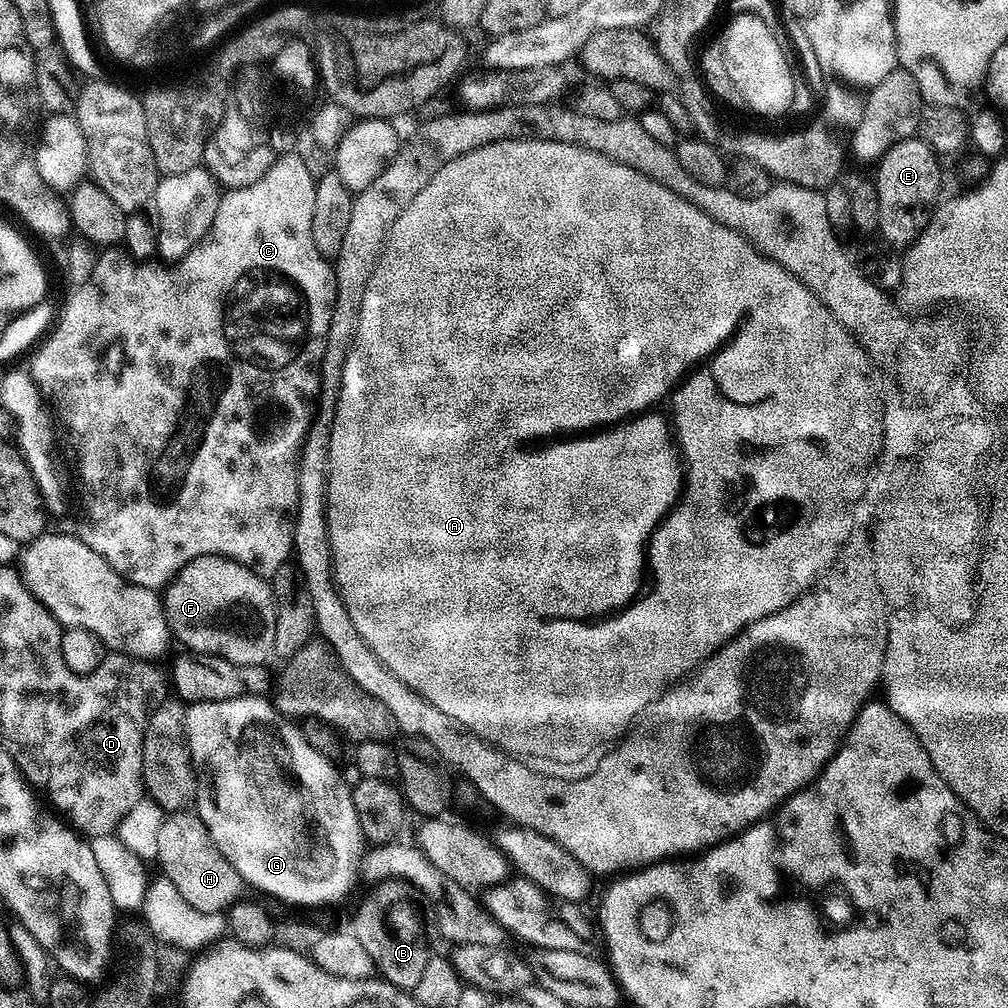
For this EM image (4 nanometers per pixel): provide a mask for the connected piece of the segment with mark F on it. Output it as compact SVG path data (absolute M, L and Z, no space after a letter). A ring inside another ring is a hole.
M199 556L194 558L172 580L162 592L164 617L168 631L185 644L187 651L201 656L226 658L238 666L267 665L273 659L274 626L276 625L276 603L272 585L265 577L250 570L237 560L225 556Z

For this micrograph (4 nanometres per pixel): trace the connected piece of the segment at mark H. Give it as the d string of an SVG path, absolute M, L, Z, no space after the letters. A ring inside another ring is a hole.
M179 810L179 812L165 815L162 827L158 830L158 854L157 863L160 864L163 877L169 879L180 892L180 896L200 913L223 913L229 905L238 900L244 890L241 876L226 858L222 858L221 852L214 846L205 823L194 810Z

